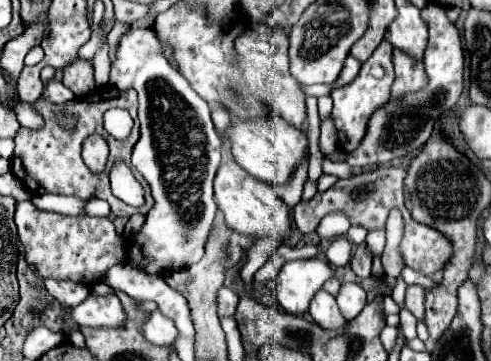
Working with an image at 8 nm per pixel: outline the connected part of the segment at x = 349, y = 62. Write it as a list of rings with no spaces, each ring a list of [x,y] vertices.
[[[347,55],[347,59],[345,59],[345,63],[343,63],[343,71],[341,71],[339,79],[333,83],[333,89],[343,87],[343,85],[347,85],[349,81],[353,81],[353,77],[359,73],[359,69],[361,69],[361,61],[355,59],[353,55]]]

